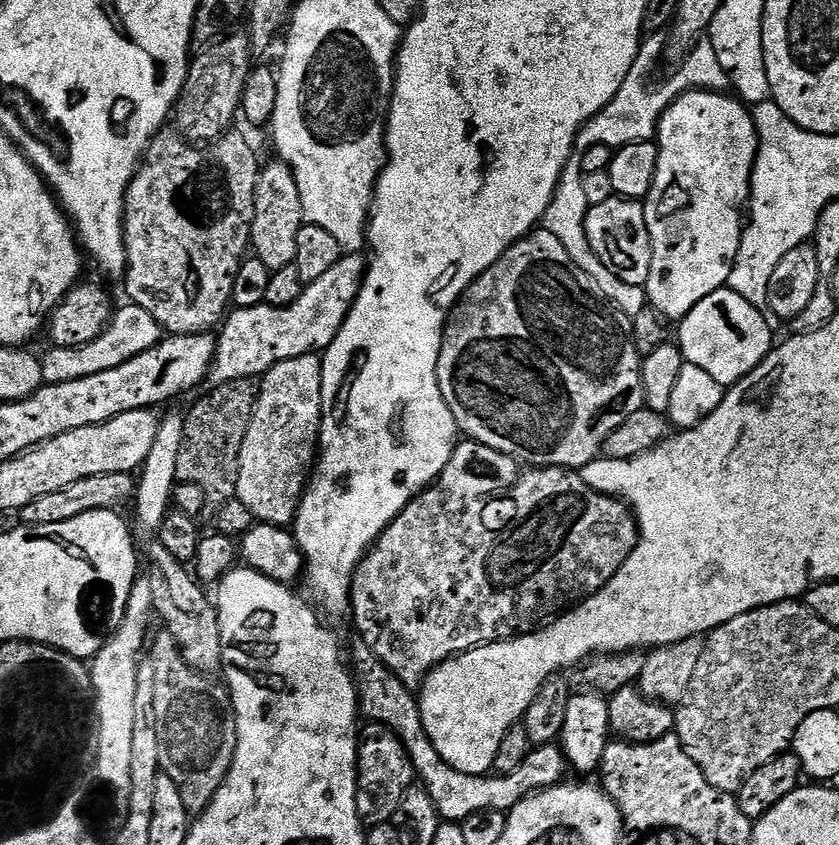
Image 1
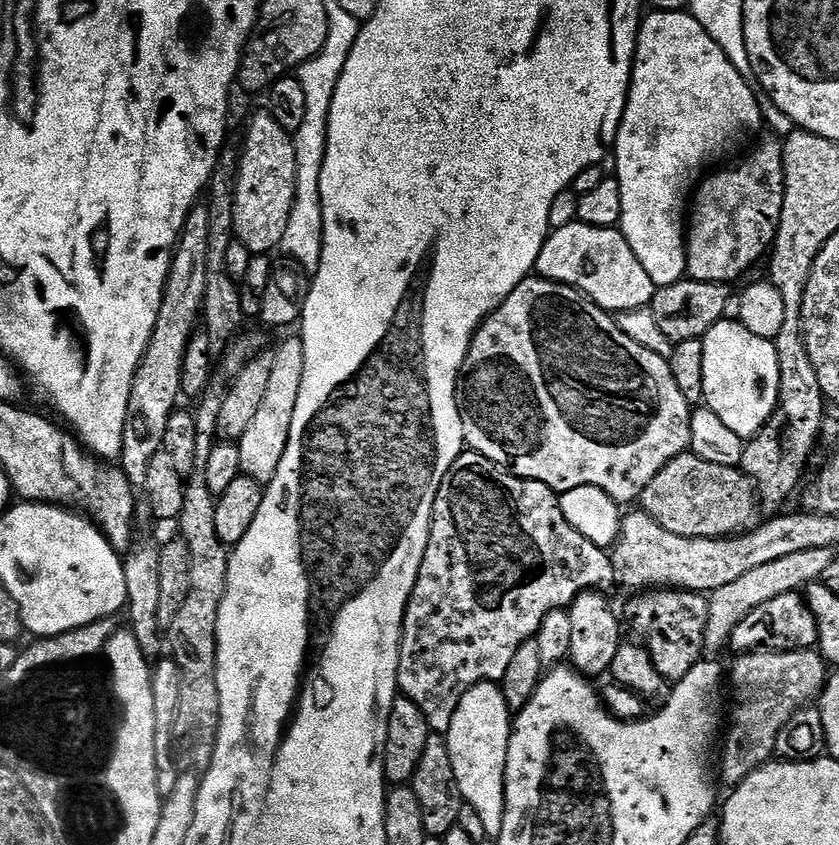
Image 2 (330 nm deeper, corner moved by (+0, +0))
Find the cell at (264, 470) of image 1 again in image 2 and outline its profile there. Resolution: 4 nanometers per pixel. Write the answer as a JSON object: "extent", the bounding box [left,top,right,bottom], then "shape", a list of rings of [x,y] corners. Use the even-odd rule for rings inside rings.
{"extent":[238,335,306,485],"shape":[[[299,335],[284,340],[274,348],[274,370],[270,370],[270,382],[257,416],[250,422],[246,434],[238,441],[241,454],[240,470],[243,475],[267,485],[286,454],[286,442],[290,438],[290,422],[294,418],[294,406],[298,406],[298,394],[302,390],[302,374],[306,370],[306,350]]]}

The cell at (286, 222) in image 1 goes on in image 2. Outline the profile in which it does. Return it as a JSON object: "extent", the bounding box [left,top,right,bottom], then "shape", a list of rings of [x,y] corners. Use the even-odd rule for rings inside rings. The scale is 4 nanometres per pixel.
{"extent":[234,110,296,254],"shape":[[[263,110],[248,124],[244,132],[244,149],[238,152],[238,167],[234,185],[234,233],[235,239],[245,244],[254,254],[272,254],[279,249],[282,234],[286,234],[286,222],[290,222],[290,210],[296,197],[296,159],[292,136]]]}

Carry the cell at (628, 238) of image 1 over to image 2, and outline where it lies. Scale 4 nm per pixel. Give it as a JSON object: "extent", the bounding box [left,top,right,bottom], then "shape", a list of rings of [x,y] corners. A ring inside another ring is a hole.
{"extent":[535,222,657,314],"shape":[[[574,222],[555,229],[542,246],[542,254],[538,254],[535,271],[548,280],[577,288],[598,307],[613,314],[647,309],[657,290],[650,274],[642,270],[642,262],[638,262],[634,250],[630,250],[619,227],[599,228]]]}

